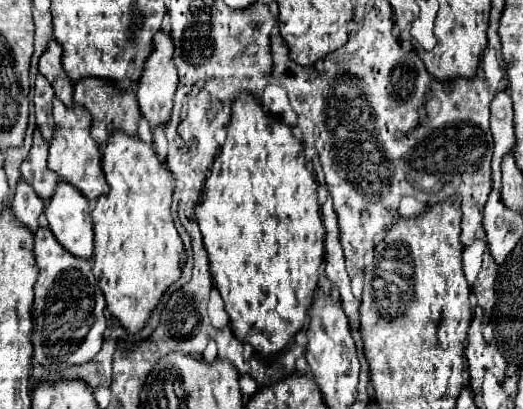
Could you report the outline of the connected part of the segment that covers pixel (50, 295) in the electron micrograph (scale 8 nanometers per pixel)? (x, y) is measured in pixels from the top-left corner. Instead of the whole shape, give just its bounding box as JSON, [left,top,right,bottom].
[32,228,108,372]

